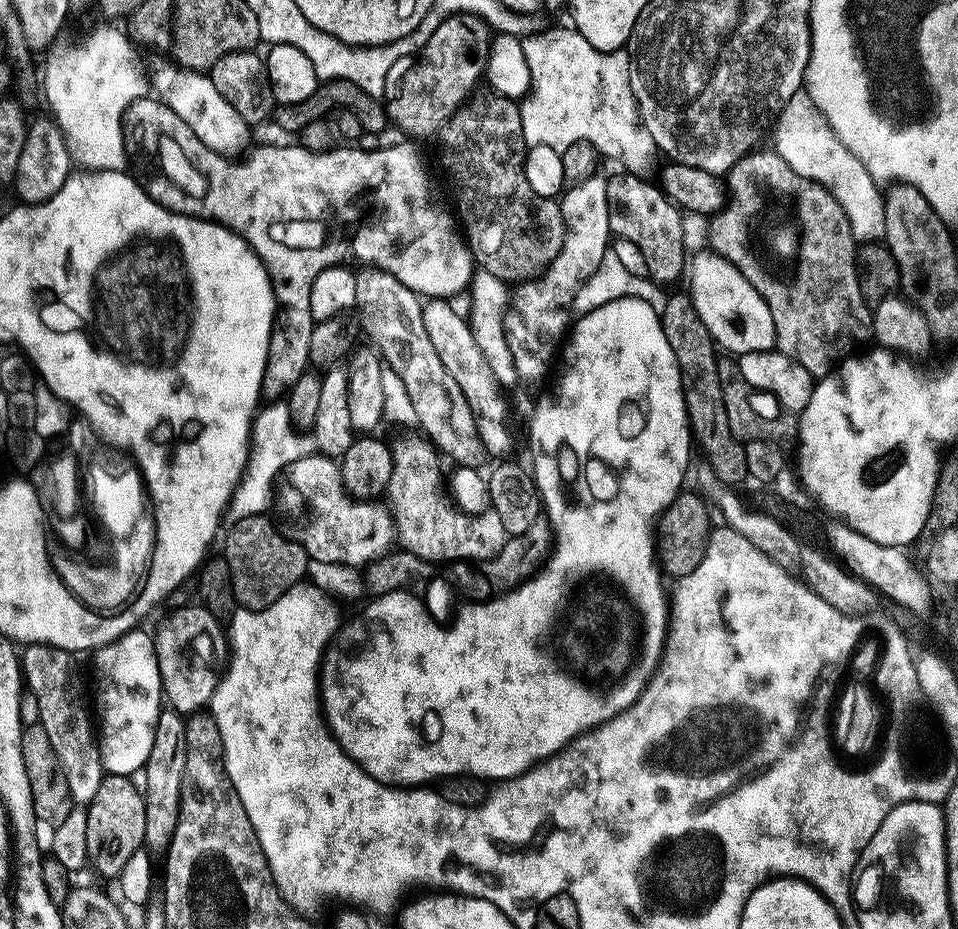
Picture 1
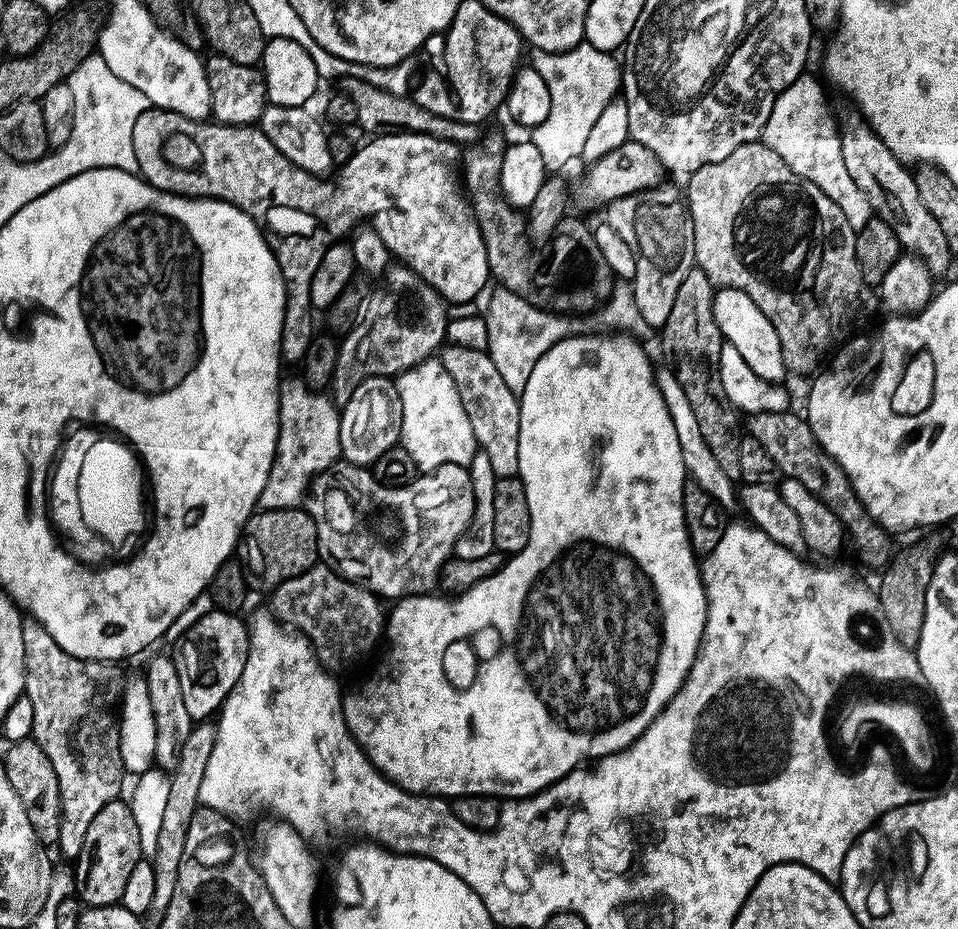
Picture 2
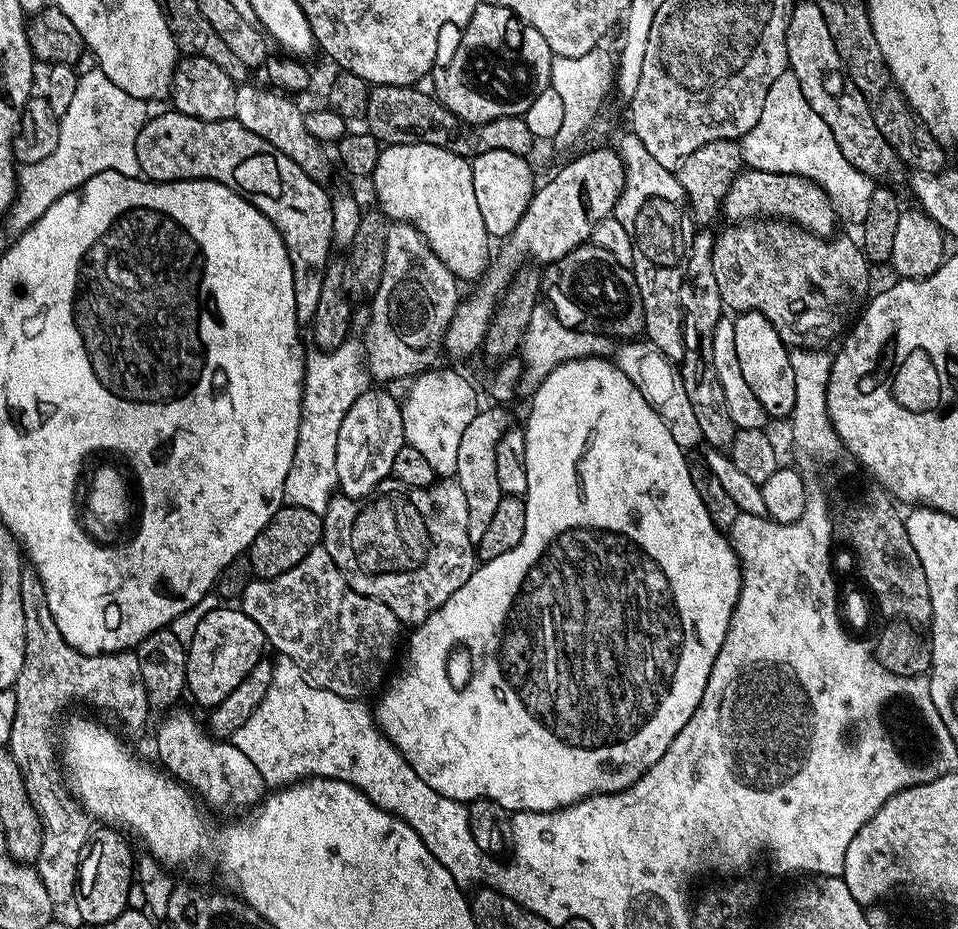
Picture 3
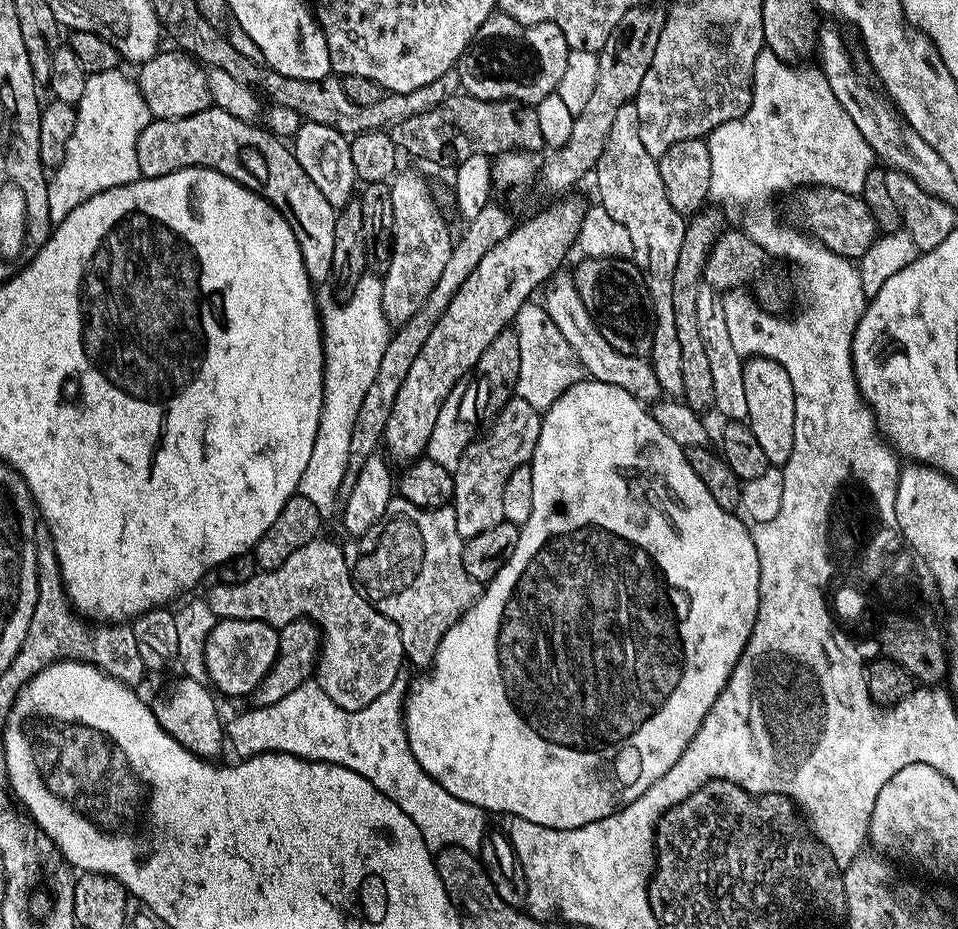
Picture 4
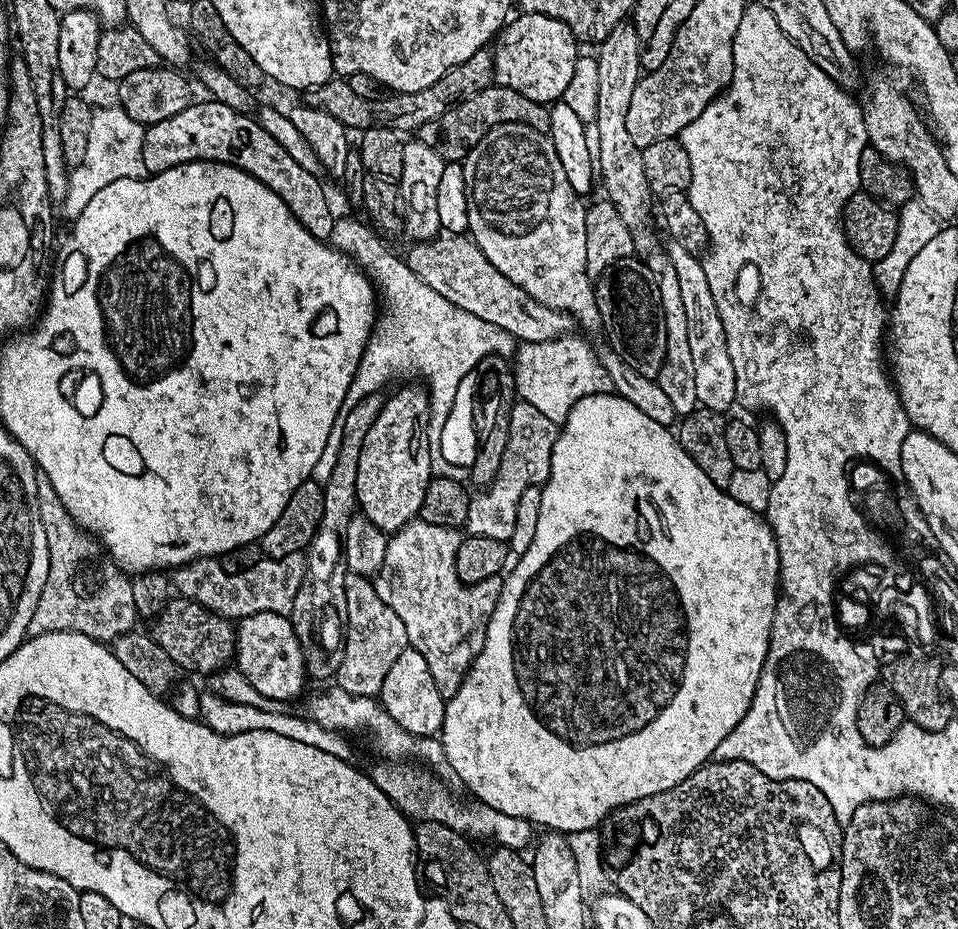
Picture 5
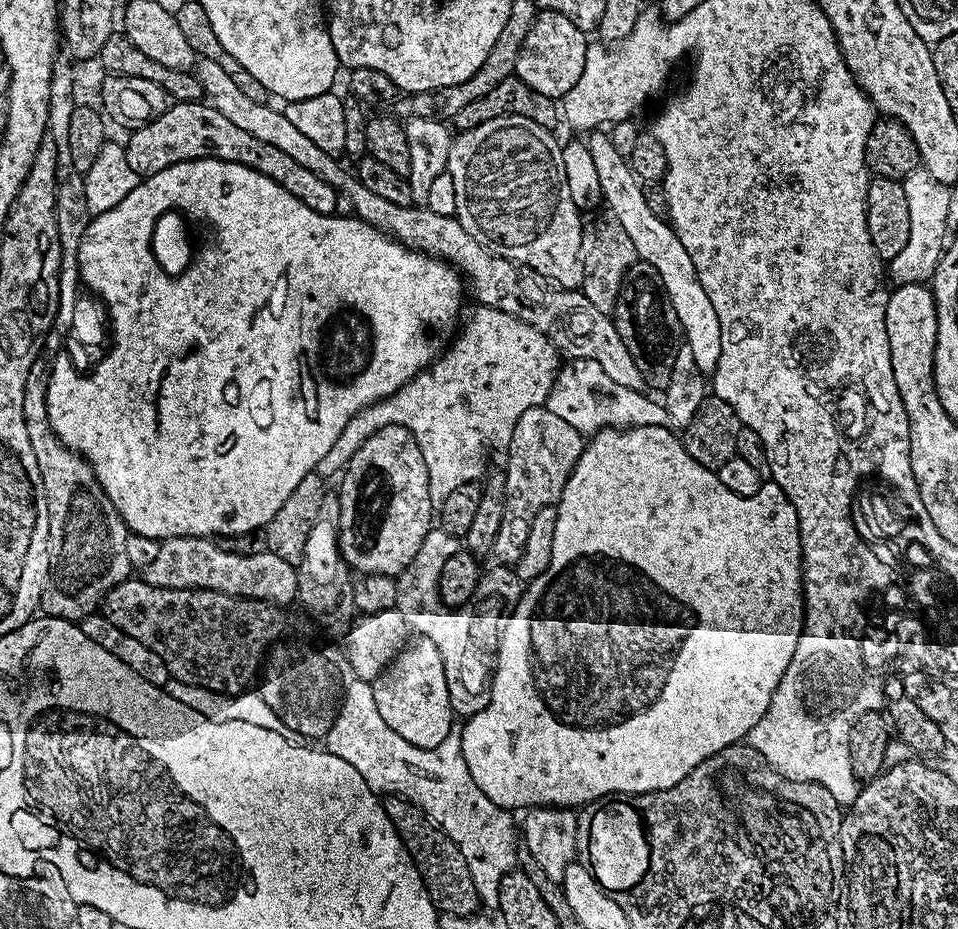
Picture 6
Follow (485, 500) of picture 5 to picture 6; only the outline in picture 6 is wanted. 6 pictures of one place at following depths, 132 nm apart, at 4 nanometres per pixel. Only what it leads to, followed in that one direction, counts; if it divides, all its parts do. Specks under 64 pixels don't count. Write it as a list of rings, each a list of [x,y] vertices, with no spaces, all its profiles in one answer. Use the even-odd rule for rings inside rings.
[[[541,406],[526,410],[522,418],[514,426],[514,434],[510,438],[506,449],[508,466],[503,469],[505,474],[505,514],[498,528],[498,534],[494,538],[491,555],[495,563],[500,566],[515,566],[518,558],[522,558],[522,550],[526,550],[526,534],[530,534],[530,522],[534,522],[534,516],[543,508],[553,507],[559,501],[562,490],[578,462],[578,458],[584,452],[585,437],[578,430],[574,430],[565,419],[558,418],[548,408]]]

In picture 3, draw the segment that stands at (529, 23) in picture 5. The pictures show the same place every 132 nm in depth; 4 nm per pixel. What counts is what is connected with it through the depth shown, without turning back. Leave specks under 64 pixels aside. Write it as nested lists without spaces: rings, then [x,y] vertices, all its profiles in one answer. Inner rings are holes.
[[[482,2],[461,32],[460,45],[453,50],[448,65],[437,67],[430,76],[436,99],[459,120],[485,124],[503,116],[523,116],[534,98],[551,85],[554,57],[546,38],[510,10]]]

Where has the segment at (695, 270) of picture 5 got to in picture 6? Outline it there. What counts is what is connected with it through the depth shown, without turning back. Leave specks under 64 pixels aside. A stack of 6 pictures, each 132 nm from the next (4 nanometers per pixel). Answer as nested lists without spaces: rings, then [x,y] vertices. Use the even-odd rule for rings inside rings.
[[[592,130],[587,133],[586,143],[590,150],[590,158],[594,158],[594,167],[598,174],[598,182],[602,186],[603,203],[608,204],[607,211],[626,230],[630,242],[634,242],[637,257],[645,260],[658,274],[670,306],[674,306],[674,314],[680,323],[680,330],[686,347],[694,354],[694,362],[698,370],[705,374],[715,372],[718,358],[722,356],[722,332],[718,326],[718,314],[714,306],[710,306],[710,298],[706,290],[702,290],[702,282],[698,282],[698,274],[694,270],[694,262],[690,262],[690,254],[686,254],[686,246],[672,229],[671,223],[664,216],[656,216],[650,210],[650,202],[644,197],[645,185],[641,183],[632,165],[622,154],[614,150],[611,135],[604,130]]]

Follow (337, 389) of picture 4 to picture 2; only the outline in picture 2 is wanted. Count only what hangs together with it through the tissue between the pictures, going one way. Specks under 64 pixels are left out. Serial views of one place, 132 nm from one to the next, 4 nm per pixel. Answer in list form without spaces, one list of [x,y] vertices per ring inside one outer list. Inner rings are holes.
[[[303,375],[280,381],[280,433],[270,478],[260,495],[259,507],[294,508],[303,505],[308,483],[329,471],[341,459],[340,408],[331,395],[311,388]]]

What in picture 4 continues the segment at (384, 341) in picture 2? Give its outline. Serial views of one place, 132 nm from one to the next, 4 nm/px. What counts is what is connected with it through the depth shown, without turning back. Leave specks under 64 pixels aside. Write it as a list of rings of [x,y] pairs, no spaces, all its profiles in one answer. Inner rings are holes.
[[[397,171],[390,187],[392,190],[390,202],[394,214],[392,257],[388,263],[387,272],[383,273],[382,276],[384,282],[382,286],[382,310],[389,325],[399,326],[410,318],[414,318],[414,314],[418,314],[418,310],[424,305],[426,298],[430,298],[434,286],[438,286],[438,278],[442,278],[442,270],[446,270],[446,262],[452,253],[454,236],[448,233],[448,226],[444,222],[444,216],[440,213],[440,208],[436,205],[436,200],[432,197],[427,182],[418,173]]]

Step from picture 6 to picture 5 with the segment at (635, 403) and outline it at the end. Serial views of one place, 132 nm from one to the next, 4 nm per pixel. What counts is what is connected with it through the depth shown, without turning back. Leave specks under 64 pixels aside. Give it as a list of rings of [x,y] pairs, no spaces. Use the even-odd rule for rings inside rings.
[[[576,335],[559,336],[557,339],[548,339],[546,342],[521,343],[515,349],[512,360],[517,397],[523,403],[536,406],[546,418],[549,418],[558,426],[564,424],[570,410],[583,397],[588,397],[594,393],[608,393],[614,390],[610,374],[602,366],[599,353],[595,350],[595,347],[592,348],[584,339]]]

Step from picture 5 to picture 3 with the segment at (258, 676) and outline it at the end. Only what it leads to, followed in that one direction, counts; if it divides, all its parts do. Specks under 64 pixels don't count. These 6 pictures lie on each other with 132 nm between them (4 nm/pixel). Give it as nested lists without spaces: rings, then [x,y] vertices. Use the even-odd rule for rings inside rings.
[[[219,606],[210,610],[198,622],[197,630],[198,634],[193,636],[194,646],[186,646],[186,692],[189,697],[192,695],[204,710],[211,710],[218,706],[218,702],[222,702],[222,698],[226,698],[226,694],[230,694],[230,690],[237,688],[252,673],[256,663],[265,655],[266,641],[258,622],[254,622],[254,618],[250,618],[236,606]]]

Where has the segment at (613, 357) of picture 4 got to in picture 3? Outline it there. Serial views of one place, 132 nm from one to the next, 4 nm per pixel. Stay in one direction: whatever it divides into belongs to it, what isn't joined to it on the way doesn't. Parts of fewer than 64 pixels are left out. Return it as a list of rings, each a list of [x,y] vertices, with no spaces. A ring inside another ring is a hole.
[[[633,338],[617,347],[614,363],[622,370],[622,374],[626,374],[626,378],[630,378],[630,382],[634,382],[634,386],[638,386],[642,398],[646,398],[658,418],[662,418],[666,430],[670,430],[670,438],[674,438],[680,448],[696,450],[699,449],[696,447],[701,447],[704,435],[698,426],[698,417],[690,407],[690,398],[686,398],[686,386],[682,386],[680,369],[665,358],[658,346],[646,338]]]

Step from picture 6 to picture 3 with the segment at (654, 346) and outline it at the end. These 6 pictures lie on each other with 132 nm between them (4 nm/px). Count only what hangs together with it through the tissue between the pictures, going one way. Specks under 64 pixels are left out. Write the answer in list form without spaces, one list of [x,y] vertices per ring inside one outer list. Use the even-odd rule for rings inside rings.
[[[592,243],[580,244],[570,254],[547,265],[542,272],[542,296],[552,303],[551,311],[559,323],[568,328],[597,332],[627,342],[644,331],[644,311],[642,294],[638,294],[638,282],[631,267],[619,264],[614,254],[606,254]]]

